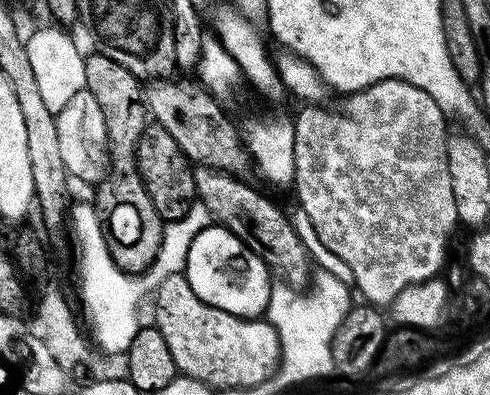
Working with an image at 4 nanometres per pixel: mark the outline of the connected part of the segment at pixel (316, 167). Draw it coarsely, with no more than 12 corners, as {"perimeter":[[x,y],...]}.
{"perimeter":[[434,98],[304,106],[294,189],[355,291],[439,277],[458,227]]}

